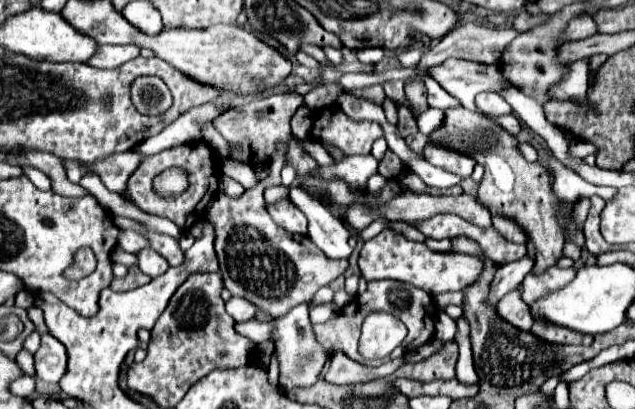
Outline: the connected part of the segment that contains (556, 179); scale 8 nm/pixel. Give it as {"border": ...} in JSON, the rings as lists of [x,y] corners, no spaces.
{"border":[[[555,158],[551,160],[549,170],[553,172],[553,190],[555,190],[557,198],[561,202],[571,204],[571,206],[575,206],[581,198],[587,198],[587,196],[593,196],[593,194],[601,196],[603,200],[609,200],[609,198],[613,198],[613,194],[617,194],[615,188],[593,186],[593,184],[585,182],[581,176],[577,176],[573,170],[565,168]]]}

